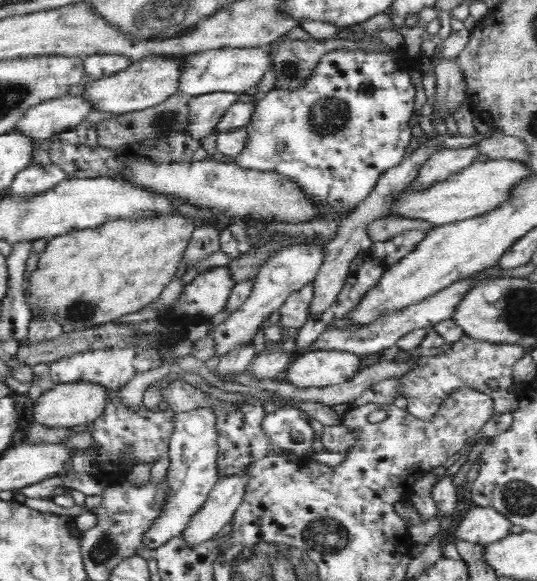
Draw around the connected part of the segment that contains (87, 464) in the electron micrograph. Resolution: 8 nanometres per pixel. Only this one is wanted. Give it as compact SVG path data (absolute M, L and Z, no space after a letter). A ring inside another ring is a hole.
M121 388L113 391L111 398L108 398L105 412L93 422L87 422L85 425L93 439L91 446L86 449L69 450L69 460L65 460L63 470L53 474L53 477L68 476L70 473L87 472L92 474L99 481L108 486L115 486L117 483L125 482L131 466L152 466L157 461L170 452L170 440L174 431L174 418L177 412L169 408L166 410L152 411L144 404L135 407L125 405L119 397ZM128 458L128 463L123 463L123 459Z

